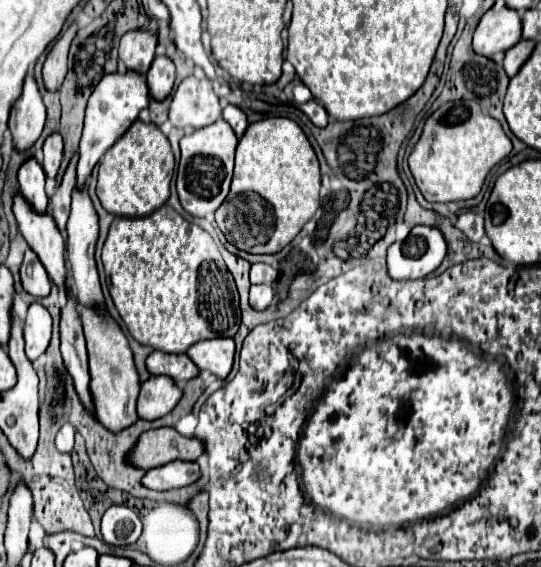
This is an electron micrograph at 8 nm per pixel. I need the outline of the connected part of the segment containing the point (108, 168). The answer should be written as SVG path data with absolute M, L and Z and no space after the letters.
M135 121L125 135L121 135L113 147L107 149L99 163L97 197L105 211L123 217L151 215L155 209L167 203L169 185L173 177L173 151L167 137L153 123Z

